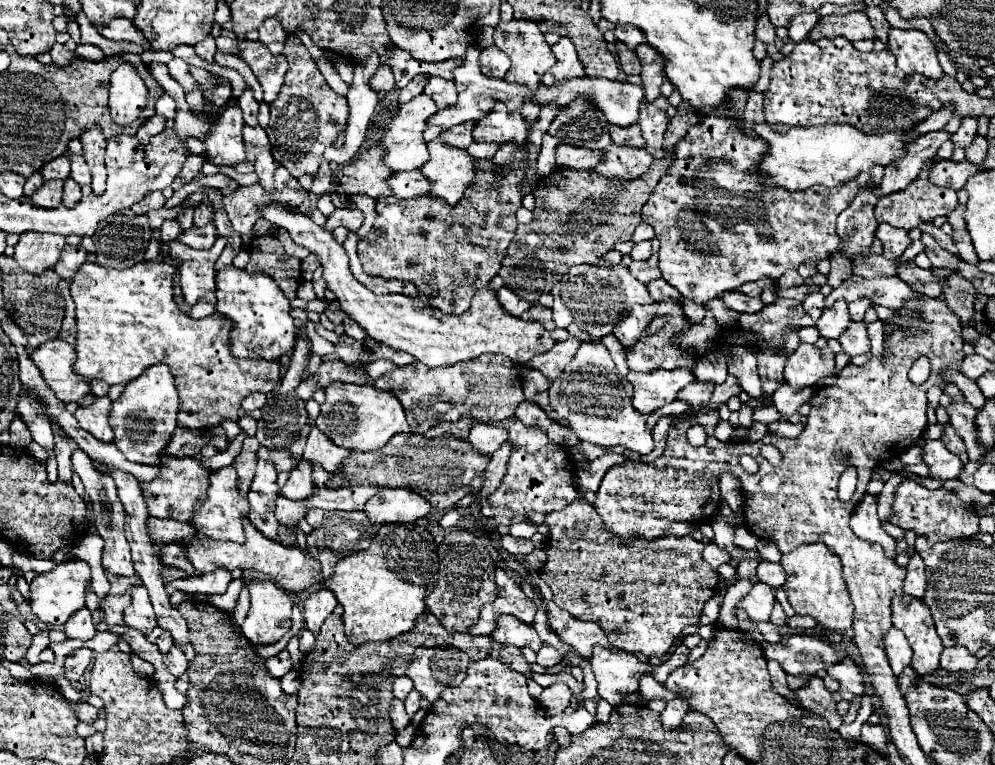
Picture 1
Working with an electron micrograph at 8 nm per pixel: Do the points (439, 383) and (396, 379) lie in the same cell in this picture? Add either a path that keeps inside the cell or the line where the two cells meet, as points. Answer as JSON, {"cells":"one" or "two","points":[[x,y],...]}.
{"cells":"one","points":[[416,384]]}

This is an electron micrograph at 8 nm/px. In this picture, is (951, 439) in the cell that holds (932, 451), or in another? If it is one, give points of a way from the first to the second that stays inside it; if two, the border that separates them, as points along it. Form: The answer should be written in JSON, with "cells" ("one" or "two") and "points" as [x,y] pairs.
{"cells":"two","points":[[940,441],[949,452],[952,452],[961,459],[964,467]]}

